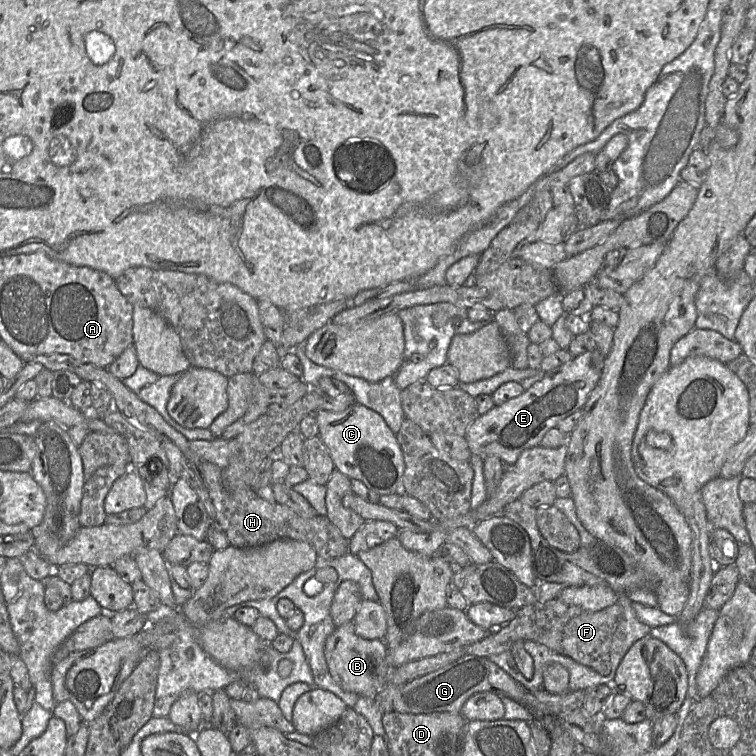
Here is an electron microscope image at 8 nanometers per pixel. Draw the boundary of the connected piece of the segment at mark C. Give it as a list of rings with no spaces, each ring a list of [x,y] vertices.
[[[354,403],[340,412],[318,410],[315,418],[318,436],[327,447],[337,470],[350,479],[361,481],[381,496],[402,493],[405,470],[403,453],[396,434],[380,414]]]

